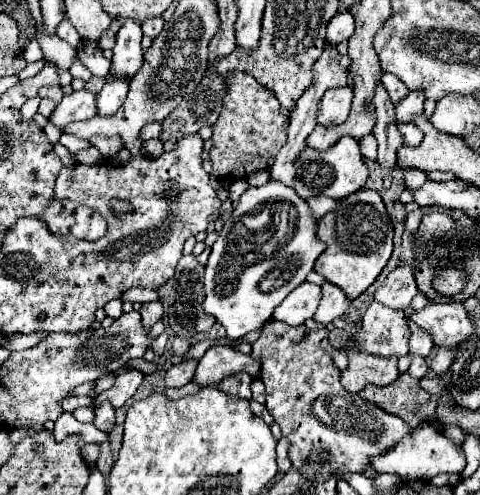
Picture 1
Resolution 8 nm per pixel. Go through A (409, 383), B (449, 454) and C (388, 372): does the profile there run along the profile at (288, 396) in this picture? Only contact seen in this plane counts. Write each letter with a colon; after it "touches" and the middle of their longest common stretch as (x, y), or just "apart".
A: touches (385, 410)
B: touches (390, 447)
C: touches (344, 386)

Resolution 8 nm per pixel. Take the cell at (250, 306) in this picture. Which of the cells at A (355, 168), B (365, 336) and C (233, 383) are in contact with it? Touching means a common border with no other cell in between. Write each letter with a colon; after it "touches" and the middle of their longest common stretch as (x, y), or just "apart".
A: touches (299, 194)
B: apart
C: apart

